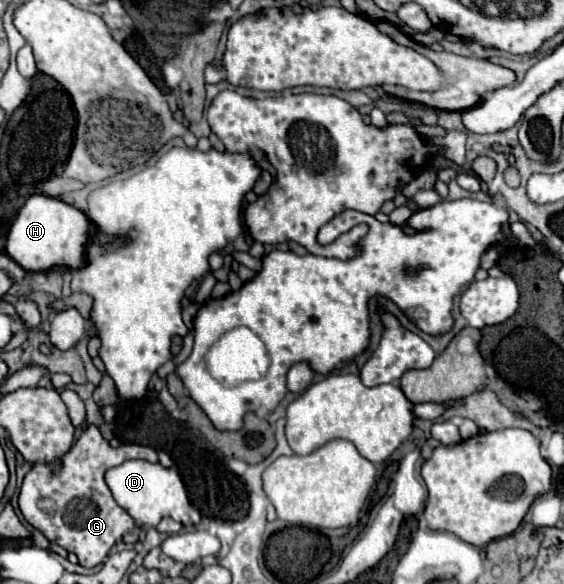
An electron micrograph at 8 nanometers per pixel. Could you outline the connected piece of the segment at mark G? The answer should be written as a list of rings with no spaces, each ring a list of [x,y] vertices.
[[[65,390],[61,392],[61,398],[67,406],[71,422],[83,428],[83,432],[75,440],[71,450],[61,458],[53,474],[51,464],[35,464],[29,470],[21,486],[19,508],[25,520],[33,528],[41,530],[47,540],[57,542],[67,552],[73,552],[79,558],[81,566],[95,568],[105,560],[111,546],[135,526],[135,520],[131,520],[129,512],[125,508],[119,508],[119,504],[111,496],[111,490],[105,484],[105,472],[113,466],[123,464],[125,460],[141,458],[147,462],[159,462],[159,456],[157,450],[139,444],[123,444],[119,448],[113,448],[101,436],[95,424],[85,424],[85,406],[75,392]]]

